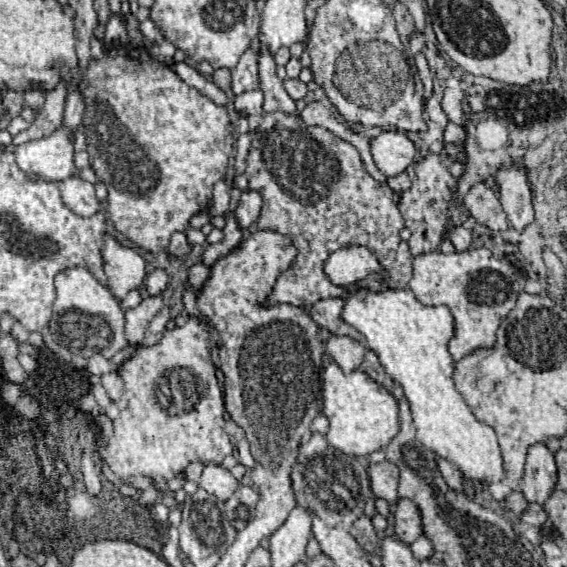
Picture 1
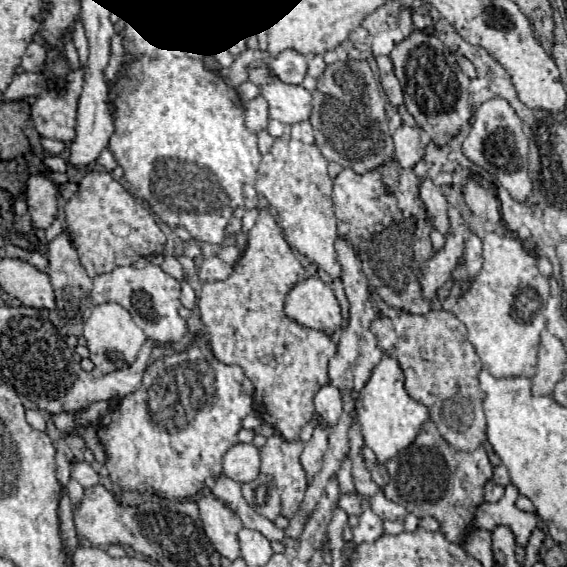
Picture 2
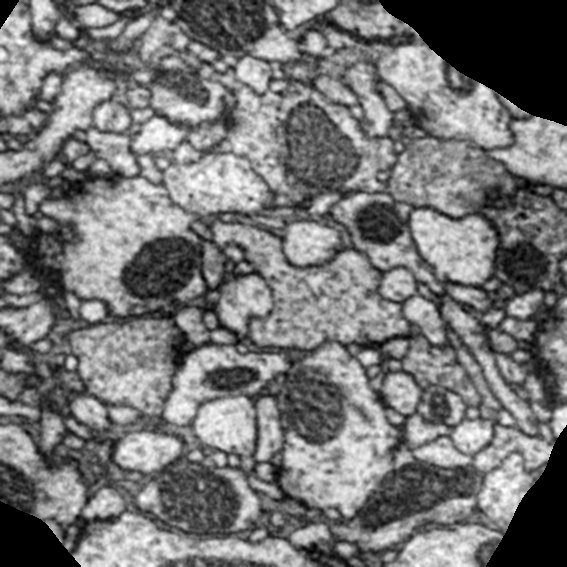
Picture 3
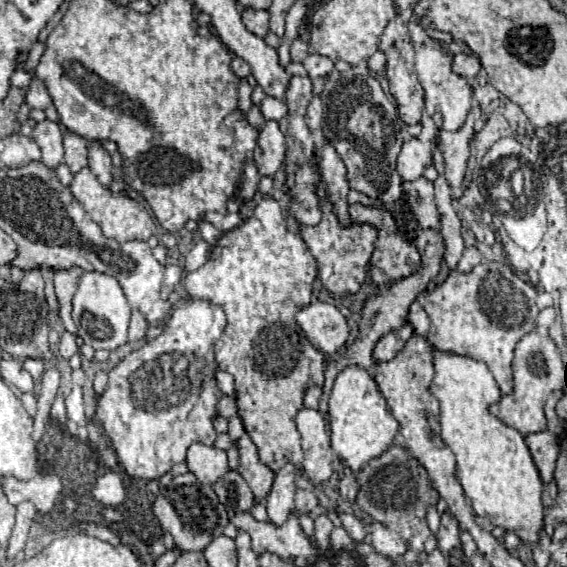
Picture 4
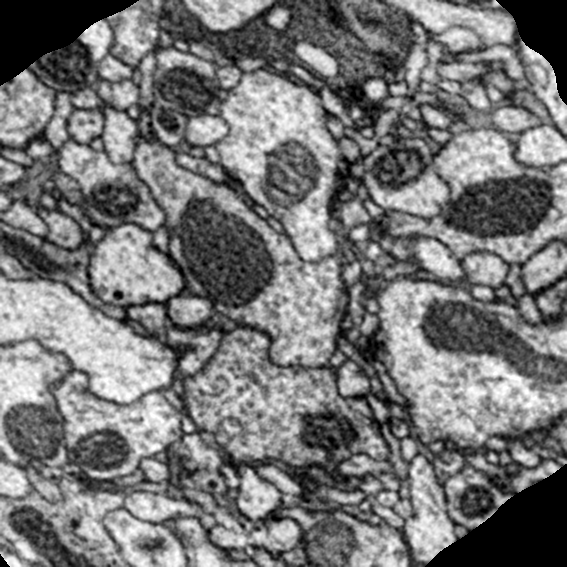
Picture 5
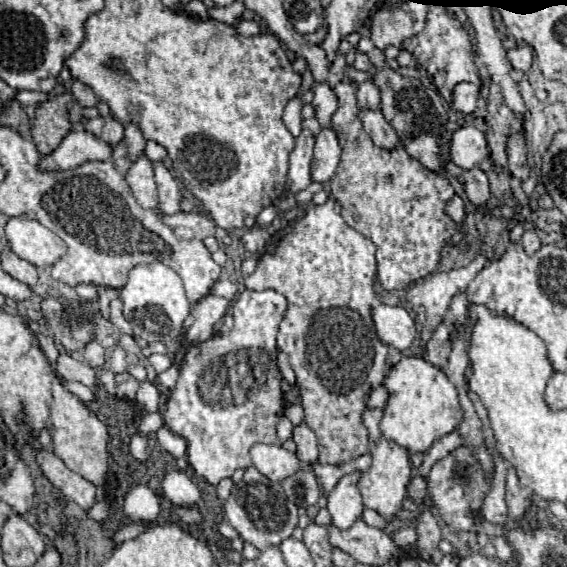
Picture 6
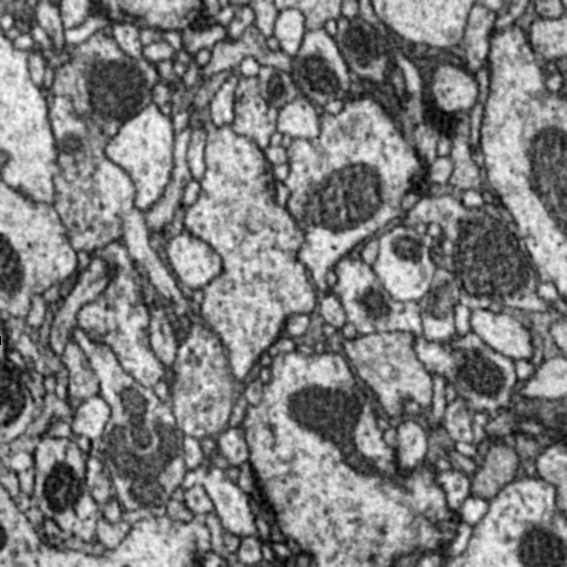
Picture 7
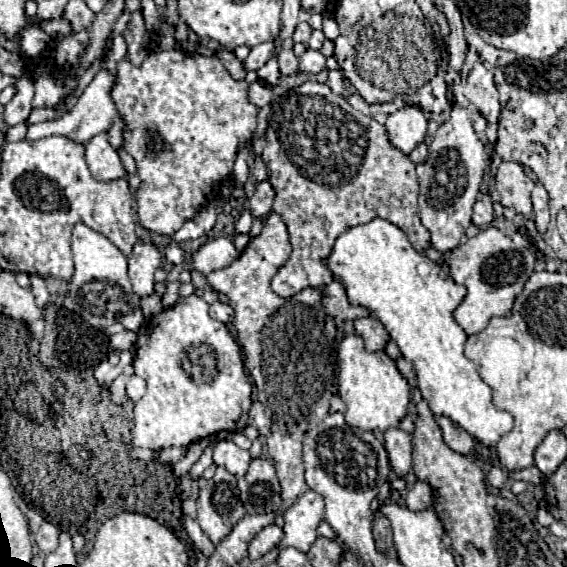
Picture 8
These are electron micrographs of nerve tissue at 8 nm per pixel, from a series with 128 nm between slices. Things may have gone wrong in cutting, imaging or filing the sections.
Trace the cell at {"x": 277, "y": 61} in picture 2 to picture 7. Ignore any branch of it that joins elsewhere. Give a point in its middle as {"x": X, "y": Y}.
{"x": 197, "y": 503}

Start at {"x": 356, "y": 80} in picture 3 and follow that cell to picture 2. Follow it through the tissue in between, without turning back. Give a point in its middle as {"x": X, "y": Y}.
{"x": 439, "y": 268}

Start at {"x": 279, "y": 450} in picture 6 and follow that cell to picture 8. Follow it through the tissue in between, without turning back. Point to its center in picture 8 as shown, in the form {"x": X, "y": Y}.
{"x": 236, "y": 461}

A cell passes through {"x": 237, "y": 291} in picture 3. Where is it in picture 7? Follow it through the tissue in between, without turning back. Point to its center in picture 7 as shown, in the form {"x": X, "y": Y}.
{"x": 296, "y": 324}

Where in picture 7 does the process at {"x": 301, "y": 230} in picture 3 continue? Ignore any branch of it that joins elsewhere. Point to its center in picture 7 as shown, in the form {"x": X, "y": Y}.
{"x": 195, "y": 263}

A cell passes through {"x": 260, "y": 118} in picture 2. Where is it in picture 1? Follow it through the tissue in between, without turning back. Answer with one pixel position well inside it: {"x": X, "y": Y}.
{"x": 248, "y": 210}

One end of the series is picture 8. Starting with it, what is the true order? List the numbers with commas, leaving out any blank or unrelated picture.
8, 1, 5, 6, 4, 7, 2, 3

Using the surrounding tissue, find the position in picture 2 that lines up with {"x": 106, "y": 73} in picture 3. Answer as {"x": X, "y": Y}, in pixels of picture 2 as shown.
{"x": 322, "y": 31}

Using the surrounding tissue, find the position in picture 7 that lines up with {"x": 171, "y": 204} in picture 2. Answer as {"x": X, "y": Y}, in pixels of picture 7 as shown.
{"x": 329, "y": 388}

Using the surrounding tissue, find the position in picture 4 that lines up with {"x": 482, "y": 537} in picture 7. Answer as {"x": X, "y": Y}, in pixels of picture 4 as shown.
{"x": 25, "y": 44}

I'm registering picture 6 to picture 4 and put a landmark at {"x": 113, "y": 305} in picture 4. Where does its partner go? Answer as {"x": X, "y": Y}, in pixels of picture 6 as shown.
{"x": 176, "y": 305}

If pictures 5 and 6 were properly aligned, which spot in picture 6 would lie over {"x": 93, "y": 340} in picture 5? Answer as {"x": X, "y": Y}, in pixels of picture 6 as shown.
{"x": 492, "y": 371}

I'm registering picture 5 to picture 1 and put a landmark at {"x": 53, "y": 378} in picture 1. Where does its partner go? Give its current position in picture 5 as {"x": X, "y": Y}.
{"x": 400, "y": 112}

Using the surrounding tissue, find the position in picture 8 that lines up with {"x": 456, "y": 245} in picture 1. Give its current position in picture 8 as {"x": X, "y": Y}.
{"x": 479, "y": 224}

